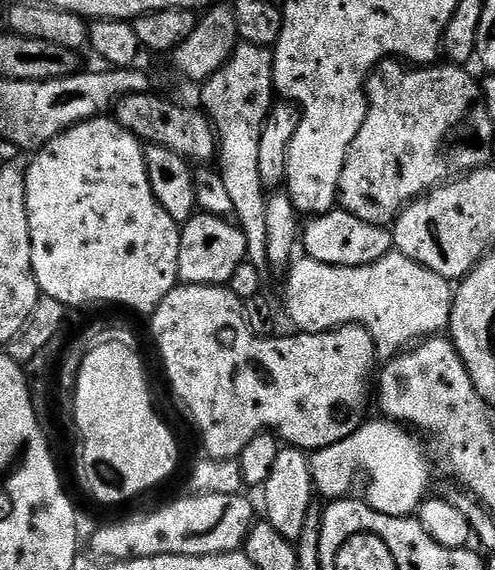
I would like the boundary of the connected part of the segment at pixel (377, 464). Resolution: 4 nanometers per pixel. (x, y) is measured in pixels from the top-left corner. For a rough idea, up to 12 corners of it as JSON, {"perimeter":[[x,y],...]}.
{"perimeter":[[384,417],[311,452],[312,482],[343,499],[365,471],[378,513],[415,516],[432,467],[419,434]]}

